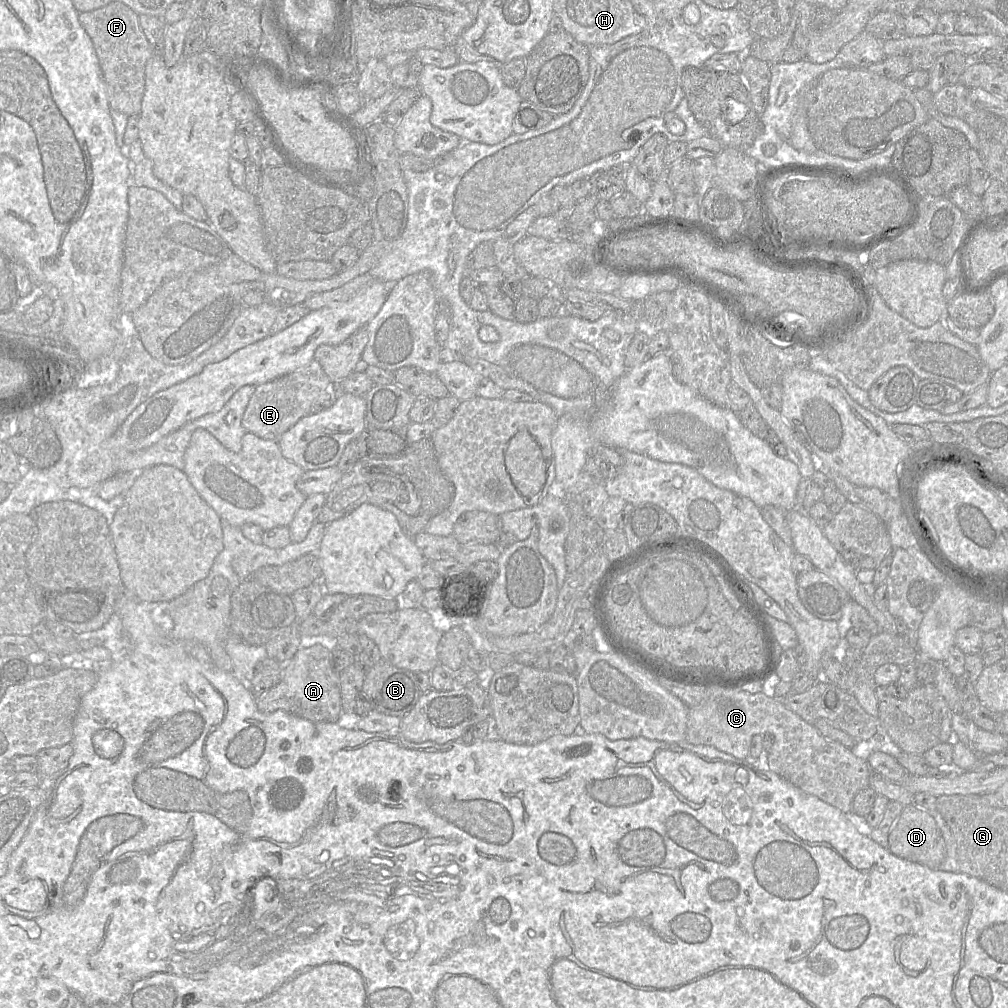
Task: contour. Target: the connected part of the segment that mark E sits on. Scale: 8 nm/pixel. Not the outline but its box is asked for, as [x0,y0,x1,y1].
[242,360,338,441]

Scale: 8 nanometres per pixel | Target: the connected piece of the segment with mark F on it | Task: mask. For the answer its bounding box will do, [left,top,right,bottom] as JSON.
[78,2,154,115]

